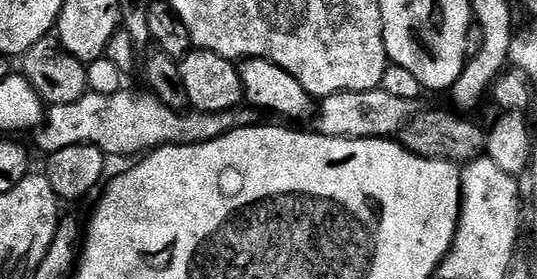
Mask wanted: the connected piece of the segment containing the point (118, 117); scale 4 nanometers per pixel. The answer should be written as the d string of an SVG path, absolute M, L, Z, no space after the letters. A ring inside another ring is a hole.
M125 89L113 95L89 93L78 101L70 101L70 105L49 106L44 122L34 135L37 145L44 150L44 153L51 153L58 149L66 149L66 145L89 143L108 157L113 157L112 155L140 157L155 151L158 147L205 143L231 131L237 131L239 127L251 127L257 122L257 112L252 109L175 111L174 108L165 105L157 95L141 91Z

